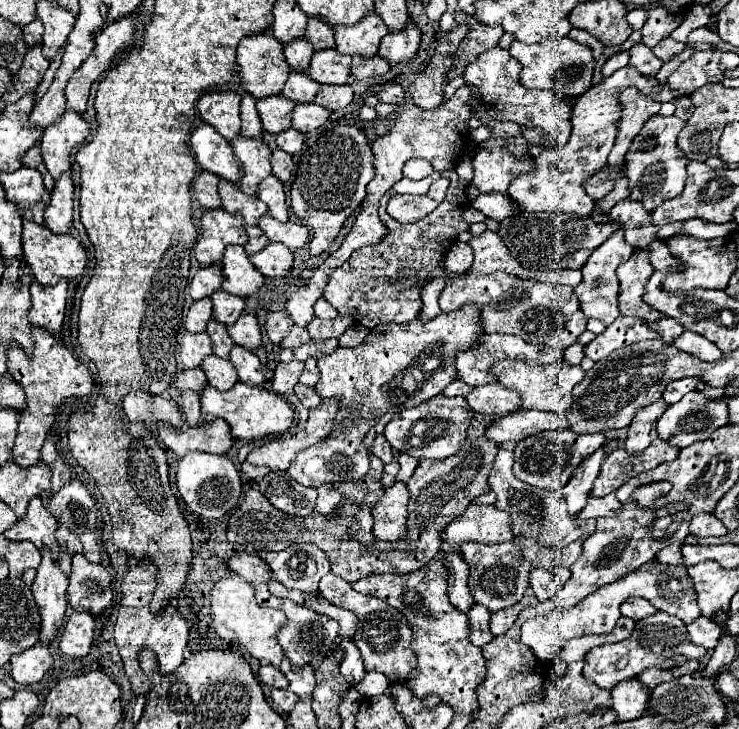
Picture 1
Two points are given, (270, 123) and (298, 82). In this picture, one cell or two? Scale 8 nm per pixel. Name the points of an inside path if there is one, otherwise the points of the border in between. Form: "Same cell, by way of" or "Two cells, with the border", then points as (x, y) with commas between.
Two cells, with the border (281, 94), (284, 95), (286, 99), (291, 99), (293, 102), (296, 102), (297, 104)

